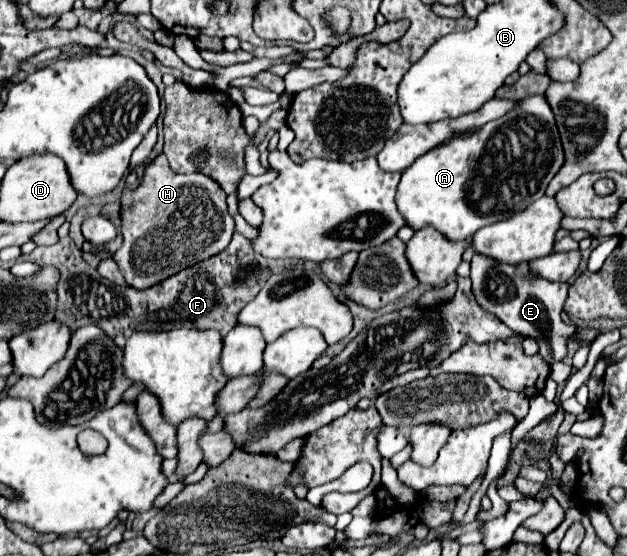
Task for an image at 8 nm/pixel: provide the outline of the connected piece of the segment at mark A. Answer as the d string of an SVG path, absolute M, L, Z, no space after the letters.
M545 94L527 96L517 102L517 108L513 108L513 112L507 112L505 116L491 120L489 124L481 126L469 136L453 138L451 142L437 146L427 154L419 156L401 176L401 182L397 188L397 208L405 216L407 226L411 226L413 230L433 224L449 240L453 242L465 240L473 236L479 228L499 222L503 218L509 218L517 210L527 208L529 202L535 202L537 198L541 198L551 178L563 166L563 158L565 156L563 156L559 132L555 126L551 106L545 100Z

